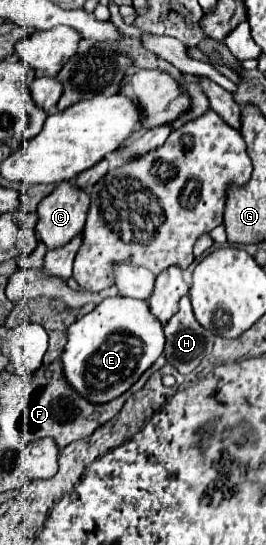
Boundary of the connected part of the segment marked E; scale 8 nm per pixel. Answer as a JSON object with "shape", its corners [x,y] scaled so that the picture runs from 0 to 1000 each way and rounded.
{"shape":[[[398,547],[338,576],[248,606],[248,635],[226,650],[233,683],[263,712],[353,741],[398,741],[466,723],[586,657],[617,646],[617,609],[564,576],[556,554],[504,547]]]}

